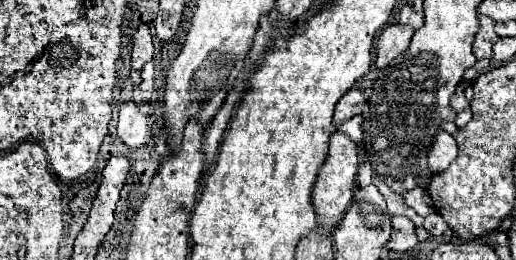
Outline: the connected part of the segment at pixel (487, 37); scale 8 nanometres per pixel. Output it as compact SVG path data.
M480 16L480 30L474 38L474 56L476 58L492 58L492 44L498 40L498 34L494 32L494 20L488 16Z

